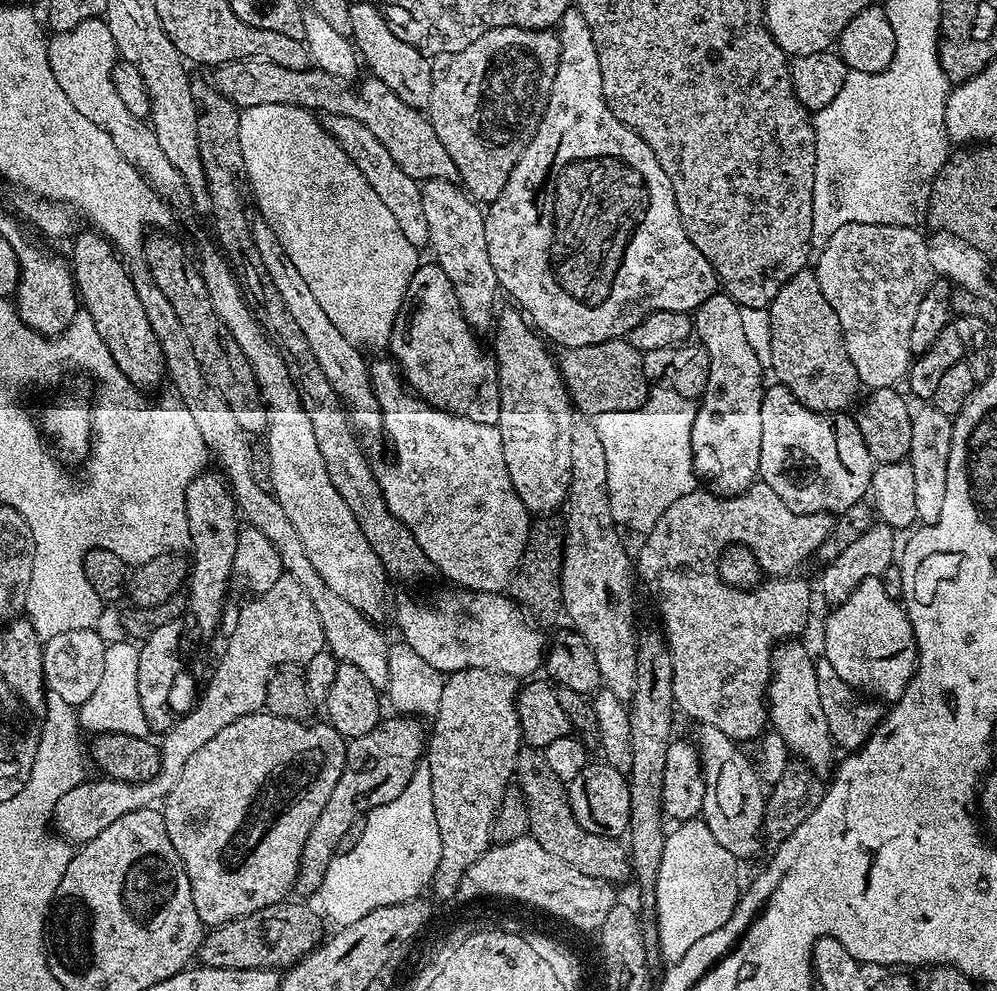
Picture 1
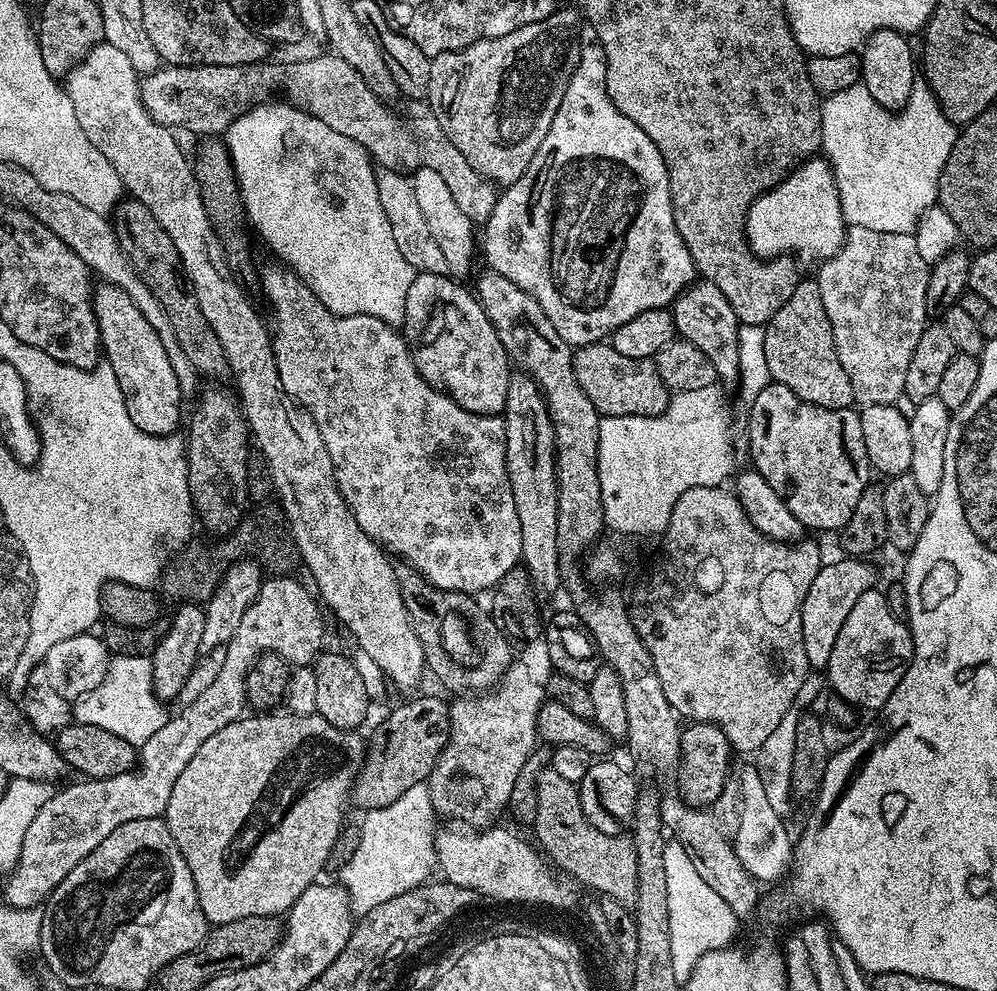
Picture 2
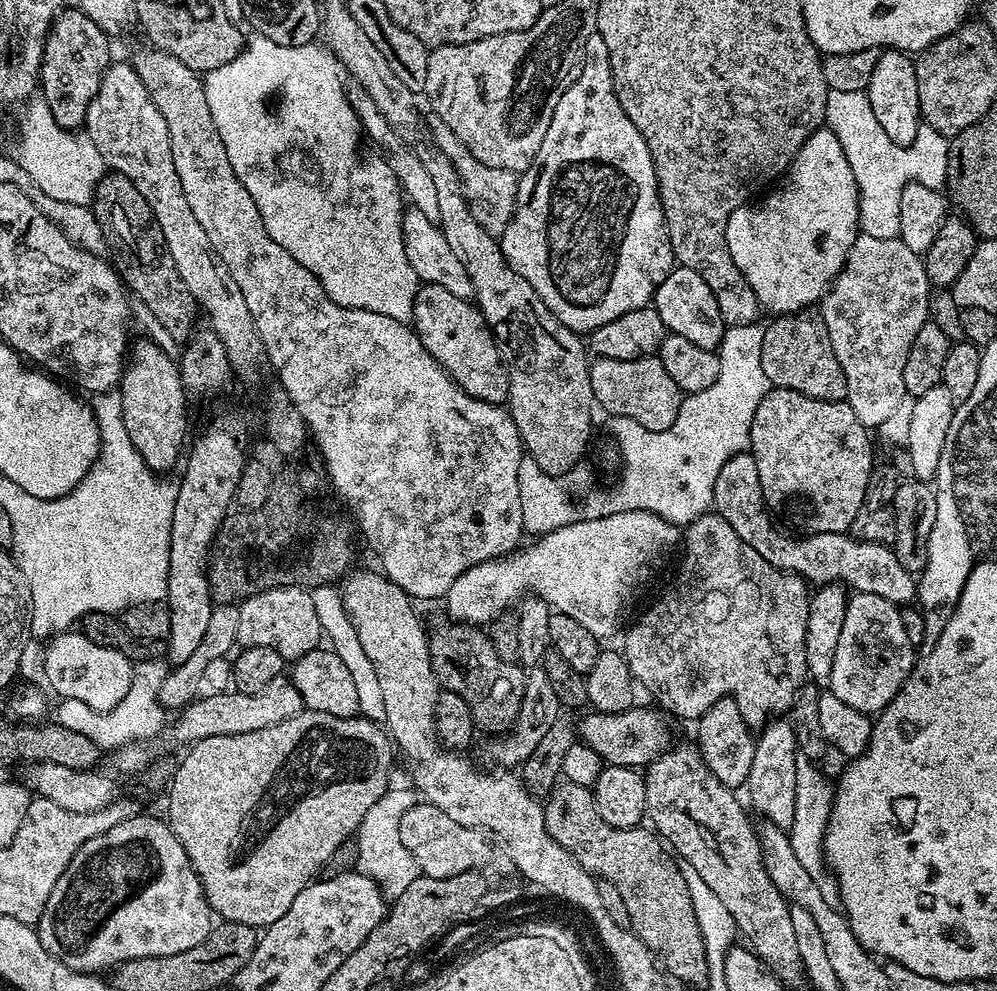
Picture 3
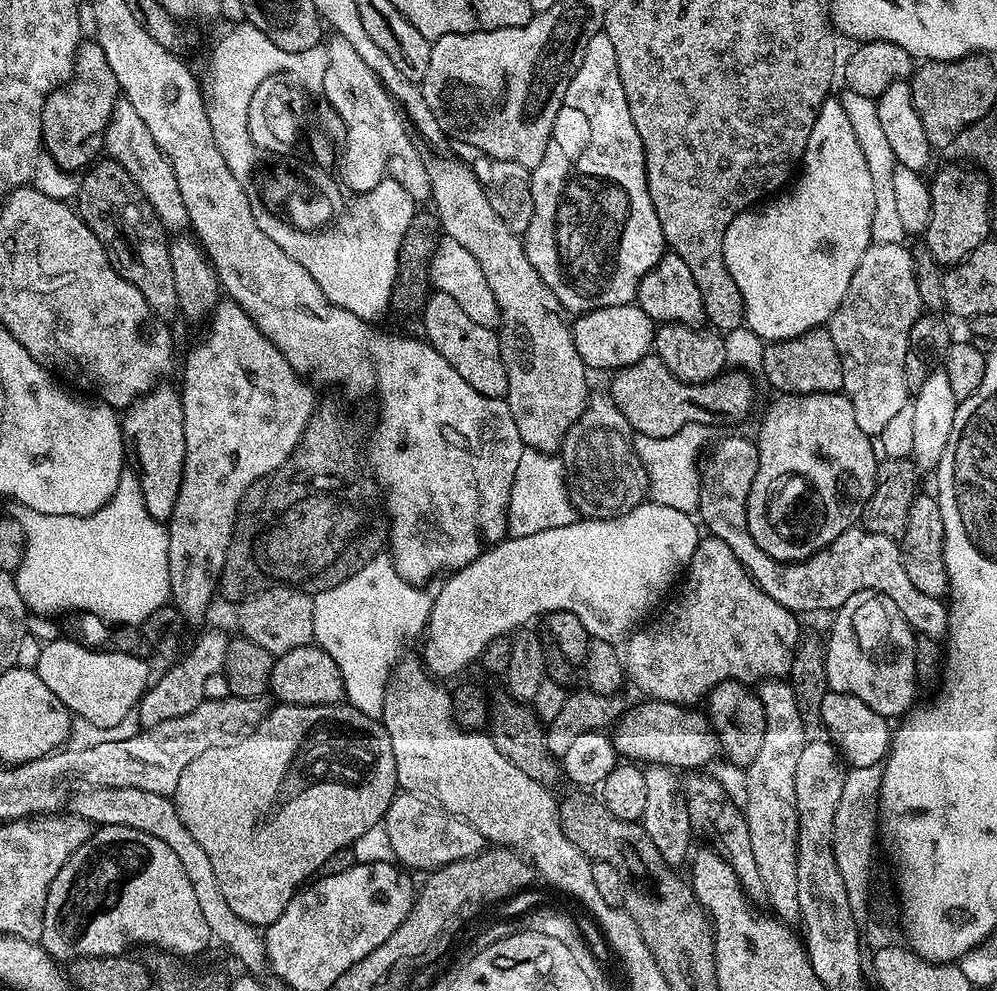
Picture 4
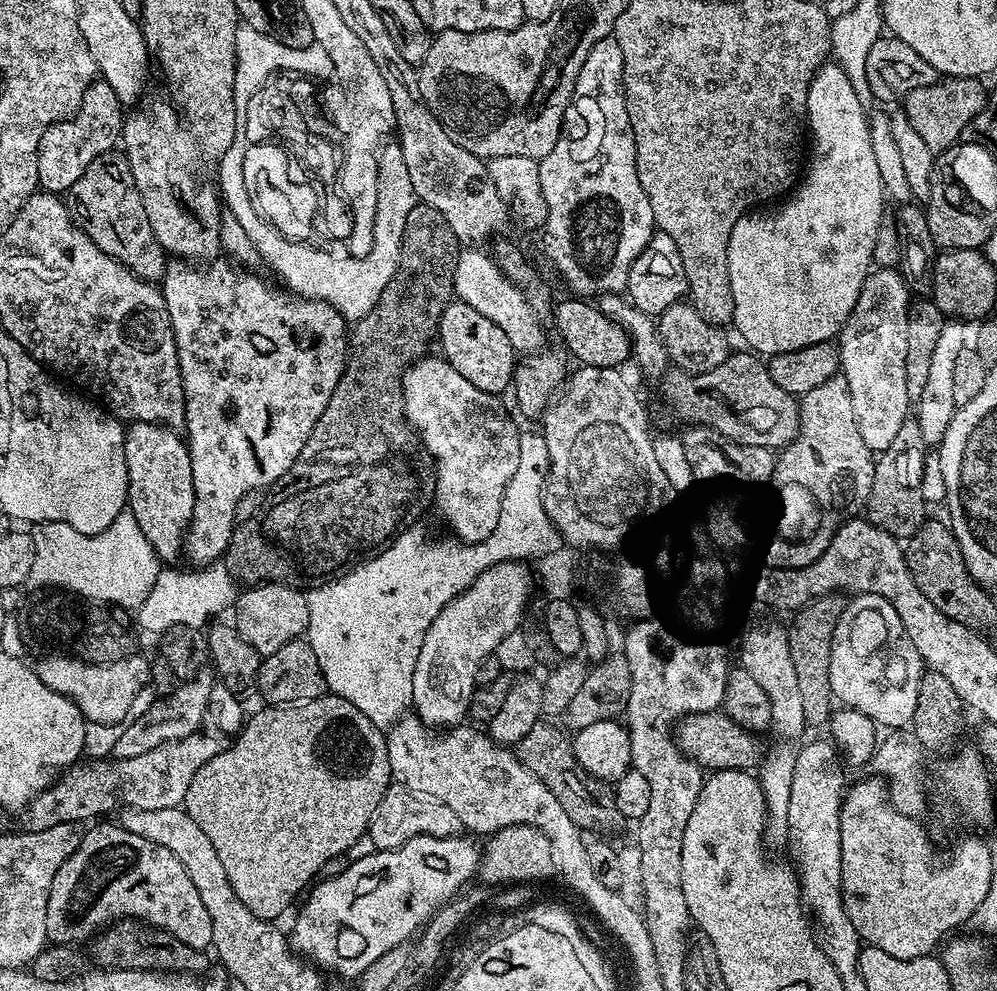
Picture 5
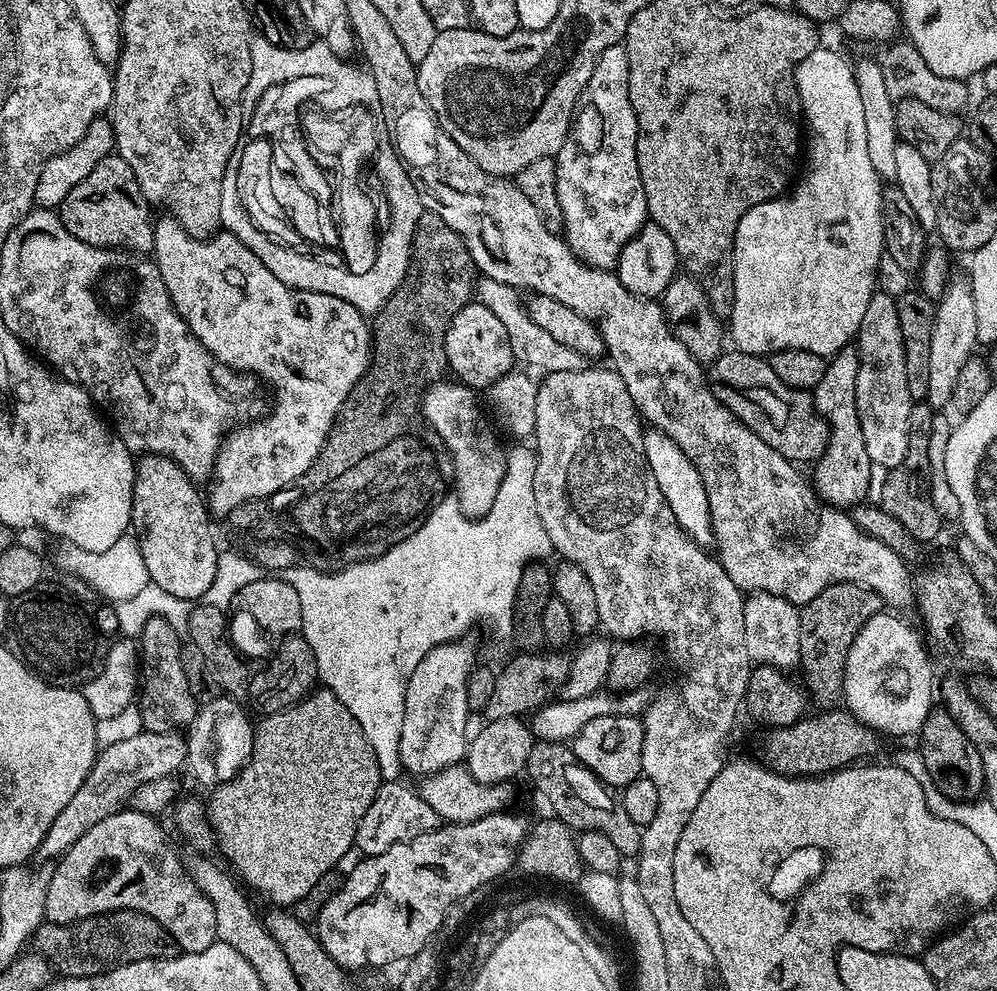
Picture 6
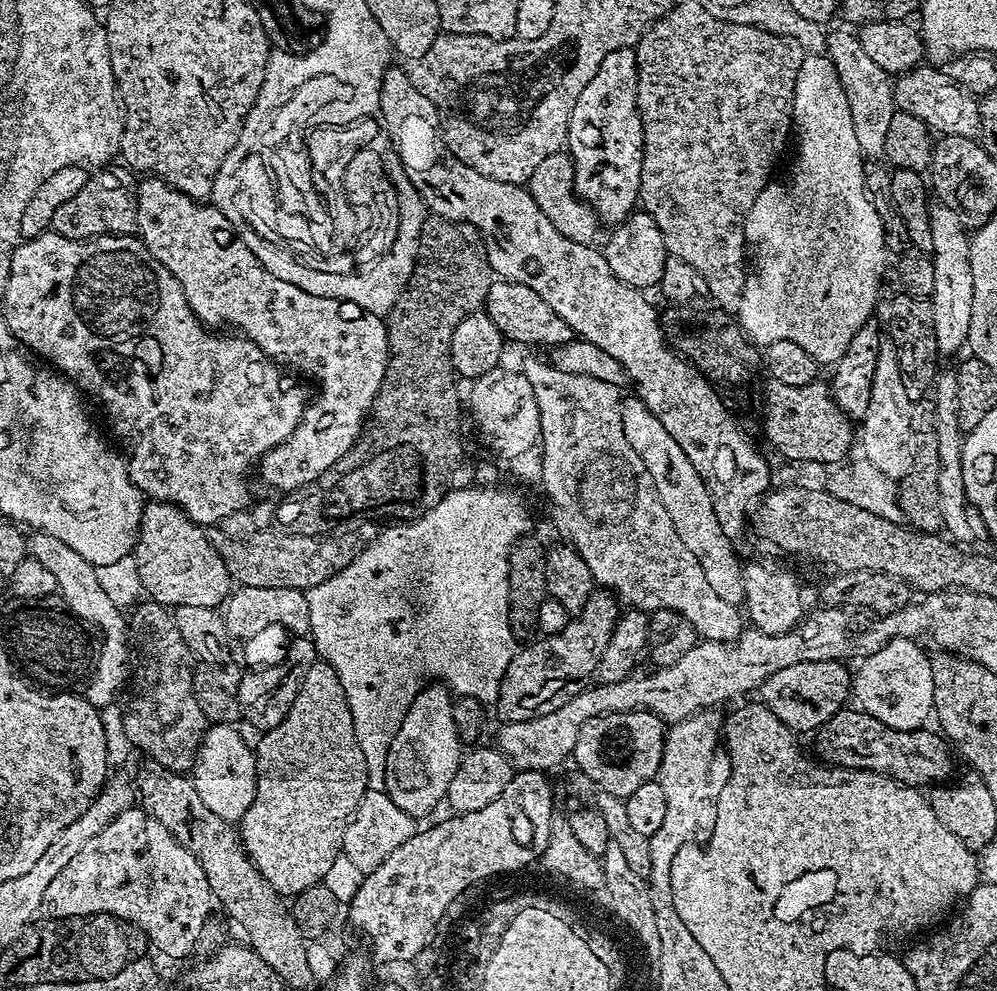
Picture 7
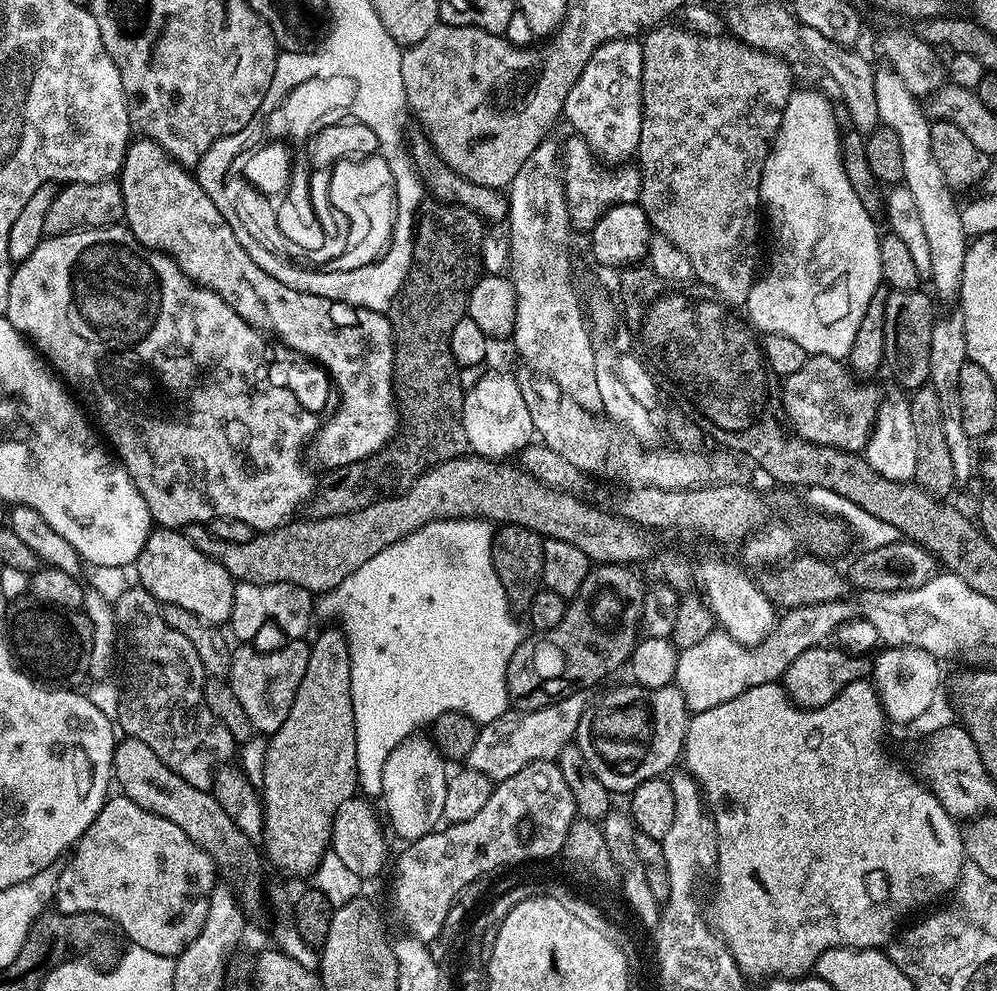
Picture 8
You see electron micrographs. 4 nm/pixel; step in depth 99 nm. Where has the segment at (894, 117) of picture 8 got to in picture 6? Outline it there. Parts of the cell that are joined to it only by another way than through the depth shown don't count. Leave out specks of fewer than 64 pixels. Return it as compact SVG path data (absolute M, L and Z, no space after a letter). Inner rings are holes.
M953 279L938 301L938 315L934 322L934 338L930 338L930 390L927 403L933 409L944 410L952 403L954 382L958 370L977 351L976 319L972 286L967 279Z

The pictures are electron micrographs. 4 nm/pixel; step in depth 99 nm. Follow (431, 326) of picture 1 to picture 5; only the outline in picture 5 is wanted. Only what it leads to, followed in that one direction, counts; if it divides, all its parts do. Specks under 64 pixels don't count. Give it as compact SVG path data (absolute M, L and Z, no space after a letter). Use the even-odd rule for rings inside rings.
M453 299L452 303L446 306L446 310L442 310L438 348L439 344L441 348L439 351L442 353L443 359L448 360L450 366L454 366L454 370L458 370L458 374L462 374L462 378L469 380L473 386L478 386L478 390L493 394L504 394L504 391L506 393L509 391L512 375L516 373L518 354L510 346L510 338L506 338L506 333L500 327L494 326L494 322L490 322L488 318L482 318L482 314L478 314L478 310L466 306L466 302Z

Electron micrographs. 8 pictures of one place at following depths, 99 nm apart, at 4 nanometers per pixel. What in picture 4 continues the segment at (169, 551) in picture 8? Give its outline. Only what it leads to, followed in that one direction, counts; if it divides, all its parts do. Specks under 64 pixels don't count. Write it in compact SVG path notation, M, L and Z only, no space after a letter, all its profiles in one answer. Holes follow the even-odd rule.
M157 386L129 404L122 416L122 427L126 456L140 483L142 502L146 502L146 510L150 510L154 519L166 522L172 517L174 502L178 502L178 490L182 486L186 434L179 391L175 387L163 387Z

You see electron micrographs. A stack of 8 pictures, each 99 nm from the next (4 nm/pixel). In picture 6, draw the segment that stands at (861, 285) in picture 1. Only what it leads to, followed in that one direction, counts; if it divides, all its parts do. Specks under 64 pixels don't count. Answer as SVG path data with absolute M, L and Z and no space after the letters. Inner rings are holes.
M875 291L870 298L870 306L866 306L866 314L862 314L862 326L856 334L855 347L860 353L858 366L858 386L856 387L856 413L860 419L862 438L866 442L866 454L873 465L884 467L884 470L897 468L908 453L908 431L910 430L910 410L913 400L910 389L906 387L906 362L902 346L902 329L898 327L898 310L896 297L882 291Z

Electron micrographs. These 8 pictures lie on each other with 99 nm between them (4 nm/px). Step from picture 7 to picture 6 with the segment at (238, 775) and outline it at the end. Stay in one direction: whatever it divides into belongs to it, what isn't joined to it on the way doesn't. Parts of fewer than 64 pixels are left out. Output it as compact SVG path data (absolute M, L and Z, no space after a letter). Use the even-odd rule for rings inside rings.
M227 694L213 695L197 707L196 717L186 729L188 741L187 771L196 775L200 784L219 786L238 775L252 753L254 742L254 720L248 717L239 699Z

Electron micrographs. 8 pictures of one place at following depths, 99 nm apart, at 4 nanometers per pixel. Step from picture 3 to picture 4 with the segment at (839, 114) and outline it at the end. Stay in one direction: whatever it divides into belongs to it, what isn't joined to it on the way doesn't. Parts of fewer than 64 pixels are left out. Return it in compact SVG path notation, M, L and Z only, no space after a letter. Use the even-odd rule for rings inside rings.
M848 90L839 97L846 114L850 117L850 126L854 126L854 135L858 138L858 146L862 146L862 154L866 154L866 166L870 166L870 178L874 178L874 222L872 223L872 239L877 244L904 244L906 233L894 203L894 170L898 166L890 150L890 142L886 142L886 134L882 134L882 126L878 126L876 101L873 97L863 96Z

